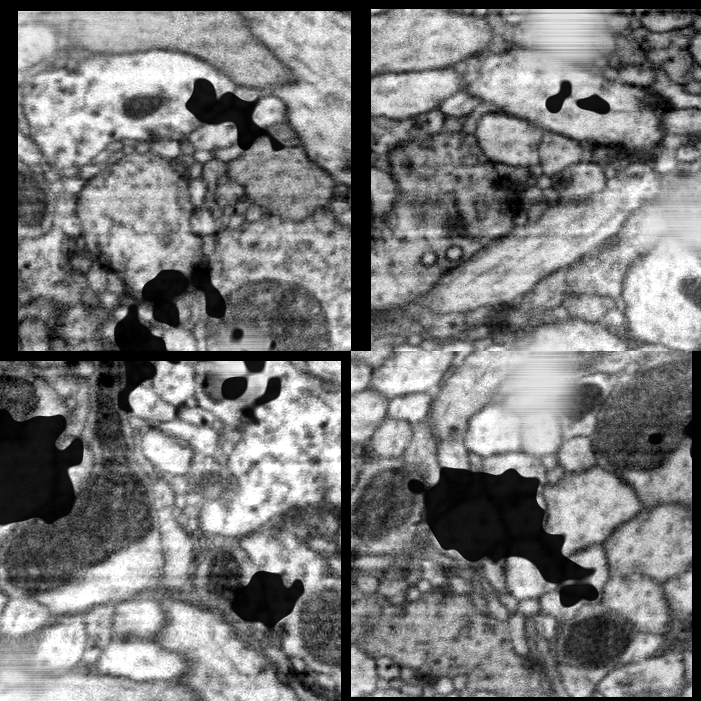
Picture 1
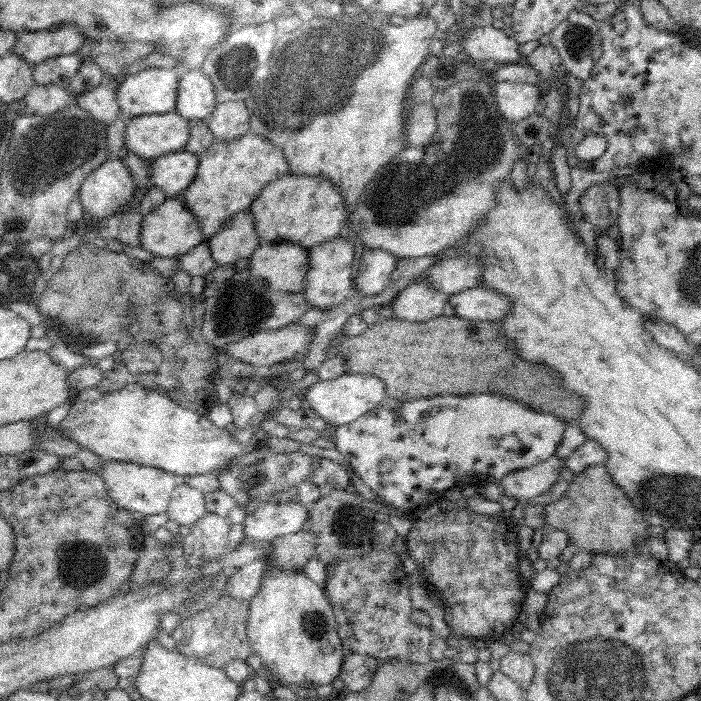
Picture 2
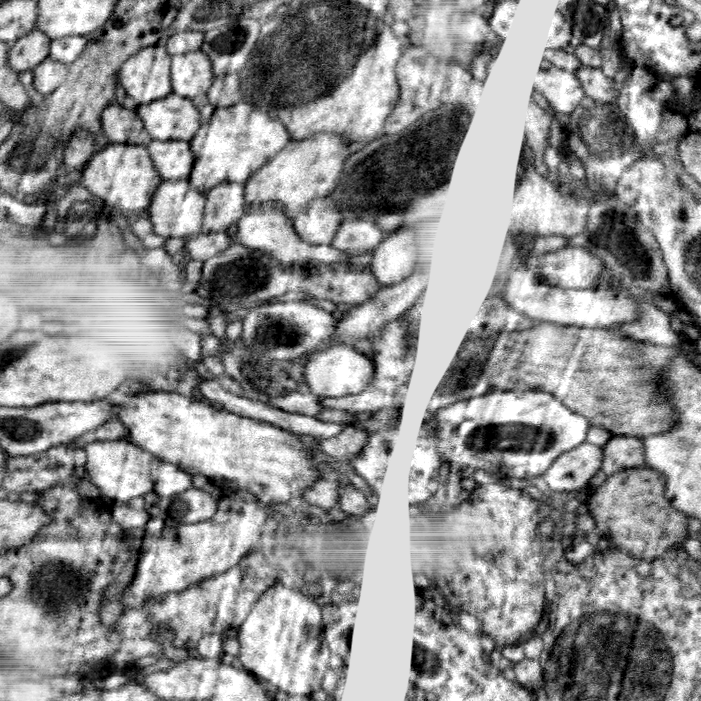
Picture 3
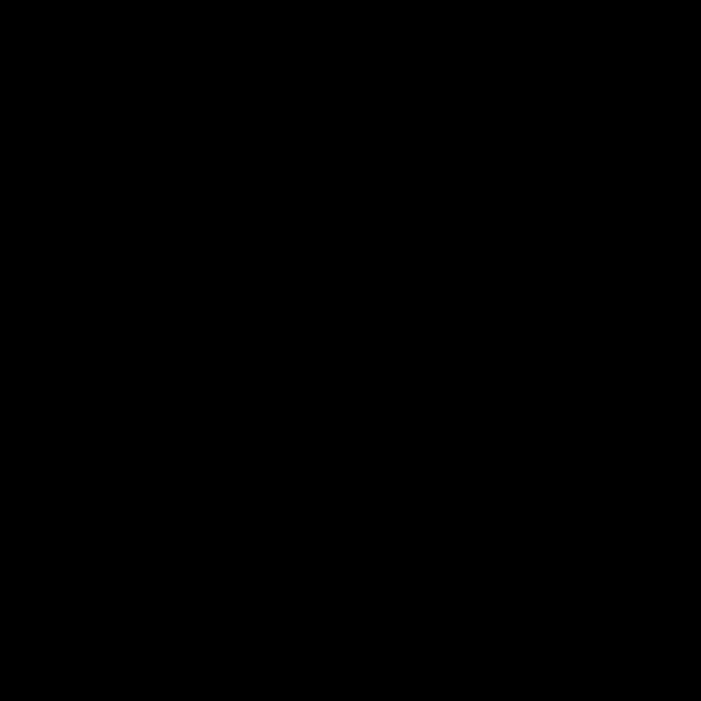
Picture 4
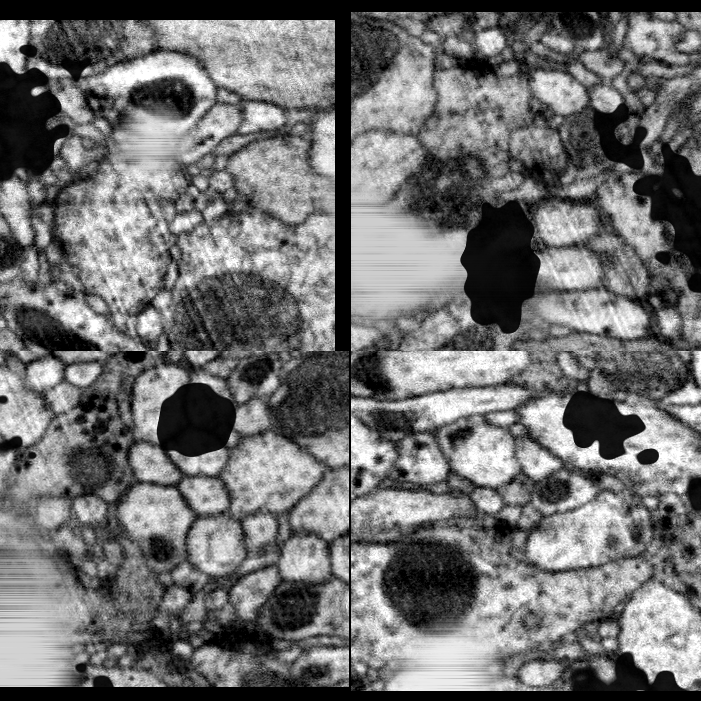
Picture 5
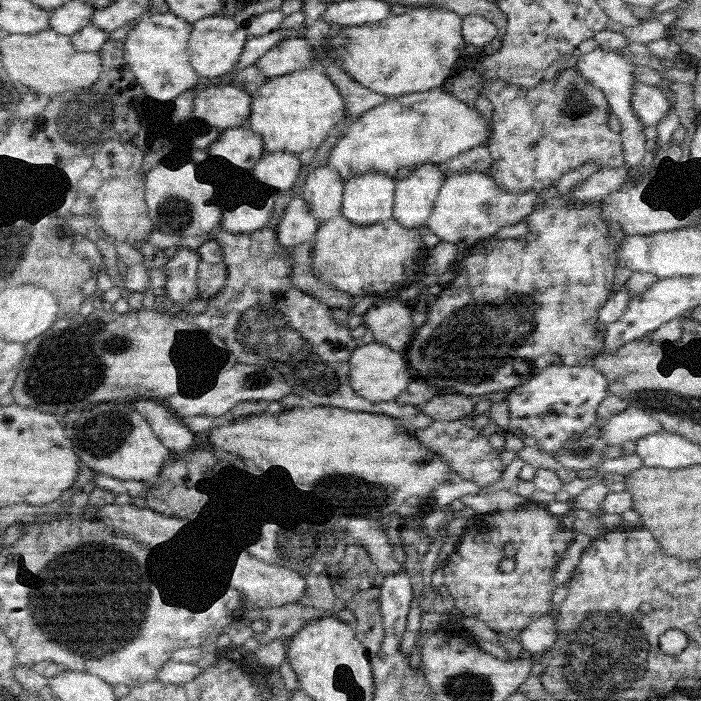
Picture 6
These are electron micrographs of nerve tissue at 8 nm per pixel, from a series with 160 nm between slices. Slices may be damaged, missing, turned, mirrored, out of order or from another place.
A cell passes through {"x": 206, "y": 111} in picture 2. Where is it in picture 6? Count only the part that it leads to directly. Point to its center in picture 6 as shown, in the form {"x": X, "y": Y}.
{"x": 216, "y": 45}

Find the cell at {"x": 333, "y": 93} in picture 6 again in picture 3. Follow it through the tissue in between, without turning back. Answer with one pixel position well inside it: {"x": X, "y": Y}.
{"x": 236, "y": 141}

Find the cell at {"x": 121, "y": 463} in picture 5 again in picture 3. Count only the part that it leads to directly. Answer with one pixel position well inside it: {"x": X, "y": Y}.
{"x": 92, "y": 83}

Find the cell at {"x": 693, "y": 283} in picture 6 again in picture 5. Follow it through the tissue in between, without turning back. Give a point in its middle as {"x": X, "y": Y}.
{"x": 598, "y": 311}

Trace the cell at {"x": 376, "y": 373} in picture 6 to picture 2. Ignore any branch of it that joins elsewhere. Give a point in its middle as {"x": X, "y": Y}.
{"x": 343, "y": 400}

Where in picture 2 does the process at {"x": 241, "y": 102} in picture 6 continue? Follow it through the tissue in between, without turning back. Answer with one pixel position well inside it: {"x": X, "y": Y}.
{"x": 146, "y": 137}

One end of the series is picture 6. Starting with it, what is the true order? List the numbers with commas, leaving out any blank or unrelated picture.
6, 5, 3, 1, 2

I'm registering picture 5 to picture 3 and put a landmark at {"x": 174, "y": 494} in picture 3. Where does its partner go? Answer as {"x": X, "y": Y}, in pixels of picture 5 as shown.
{"x": 544, "y": 488}

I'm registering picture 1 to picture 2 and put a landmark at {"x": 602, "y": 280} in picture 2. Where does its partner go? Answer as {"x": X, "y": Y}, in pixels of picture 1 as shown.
{"x": 241, "y": 641}

